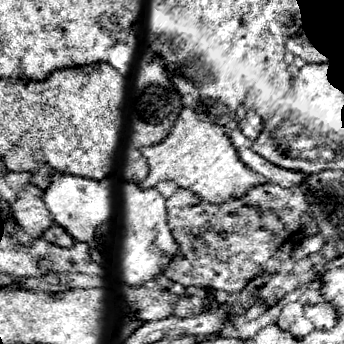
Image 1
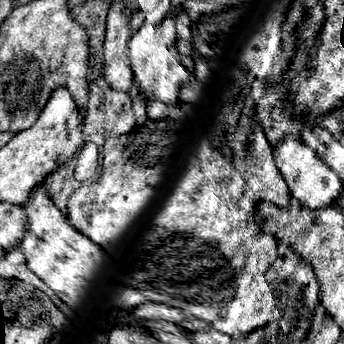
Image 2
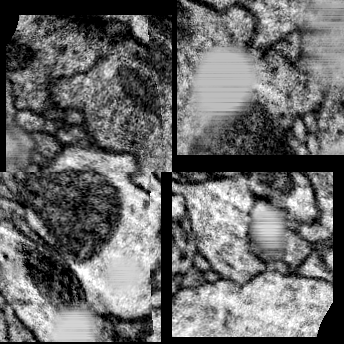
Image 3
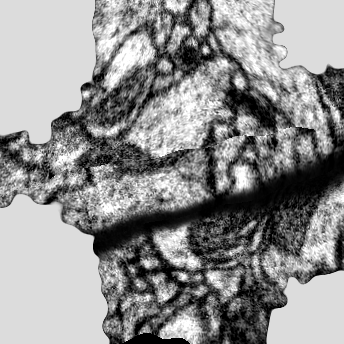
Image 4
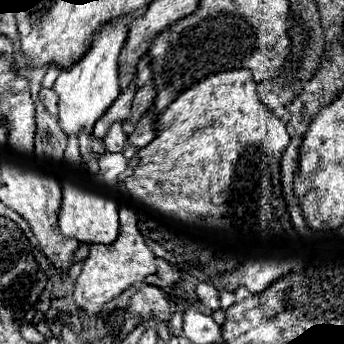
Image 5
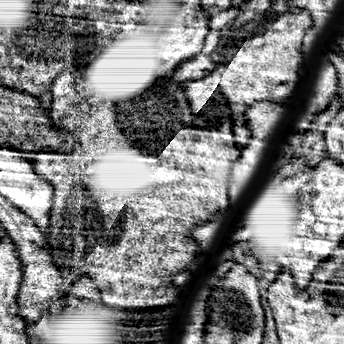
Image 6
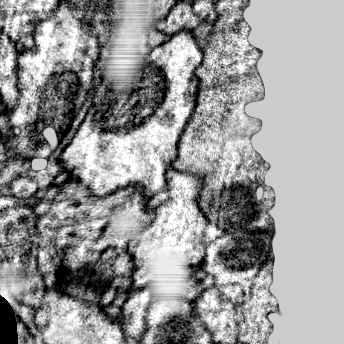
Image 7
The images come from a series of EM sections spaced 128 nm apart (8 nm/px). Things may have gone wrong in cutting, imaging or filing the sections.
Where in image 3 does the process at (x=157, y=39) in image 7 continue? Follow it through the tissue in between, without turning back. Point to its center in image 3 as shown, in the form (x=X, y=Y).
(x=46, y=145)

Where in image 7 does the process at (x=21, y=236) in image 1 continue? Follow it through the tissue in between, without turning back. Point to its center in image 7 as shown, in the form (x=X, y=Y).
(x=180, y=15)

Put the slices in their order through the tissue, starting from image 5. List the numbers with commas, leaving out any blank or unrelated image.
5, 2, 6, 3, 4, 7, 1

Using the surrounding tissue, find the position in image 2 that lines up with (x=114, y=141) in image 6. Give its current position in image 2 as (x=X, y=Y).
(x=237, y=238)

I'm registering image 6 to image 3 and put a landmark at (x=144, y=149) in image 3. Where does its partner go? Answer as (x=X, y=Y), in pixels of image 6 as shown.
(x=163, y=232)

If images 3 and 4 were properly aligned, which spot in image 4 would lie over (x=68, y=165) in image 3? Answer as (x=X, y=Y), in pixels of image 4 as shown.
(x=195, y=250)

